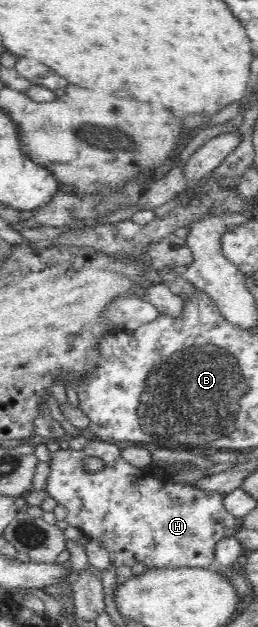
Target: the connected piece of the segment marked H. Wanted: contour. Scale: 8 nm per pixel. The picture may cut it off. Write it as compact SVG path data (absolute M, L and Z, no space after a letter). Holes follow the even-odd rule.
M88 437L88 444L85 446L85 448L81 450L74 450L64 447L64 449L51 452L50 458L50 475L47 478L46 486L43 490L45 490L46 494L51 498L54 498L57 501L57 504L63 504L63 506L67 508L68 515L66 516L66 521L69 525L73 526L73 528L78 528L82 533L85 534L87 538L93 538L93 540L97 540L97 542L99 542L103 548L106 548L110 556L110 564L113 566L129 566L129 568L132 568L132 566L139 564L139 562L144 564L149 569L175 569L178 567L209 568L216 565L215 544L218 544L219 540L225 538L225 534L227 534L227 530L229 530L229 528L233 528L233 526L235 526L236 516L233 516L233 514L227 511L225 505L223 505L223 498L225 498L225 493L205 491L203 489L199 489L199 487L195 487L195 485L188 483L175 483L171 481L170 476L163 480L159 480L153 476L153 473L151 473L151 466L149 466L147 469L142 469L139 471L139 468L129 464L129 462L127 462L119 454L117 443L109 443L106 441L93 439L91 437ZM86 456L97 456L101 458L105 464L104 469L96 473L89 473L83 469L83 459Z

